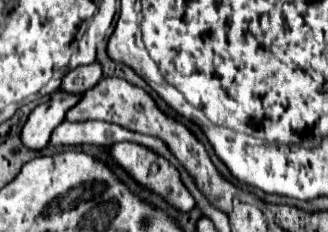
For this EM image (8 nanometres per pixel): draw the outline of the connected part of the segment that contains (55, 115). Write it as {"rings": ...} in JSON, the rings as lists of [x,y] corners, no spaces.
{"rings":[[[54,92],[50,102],[36,106],[20,132],[22,144],[30,150],[46,148],[52,130],[64,120],[66,110],[72,108],[78,100],[80,96],[68,96],[66,92]]]}

